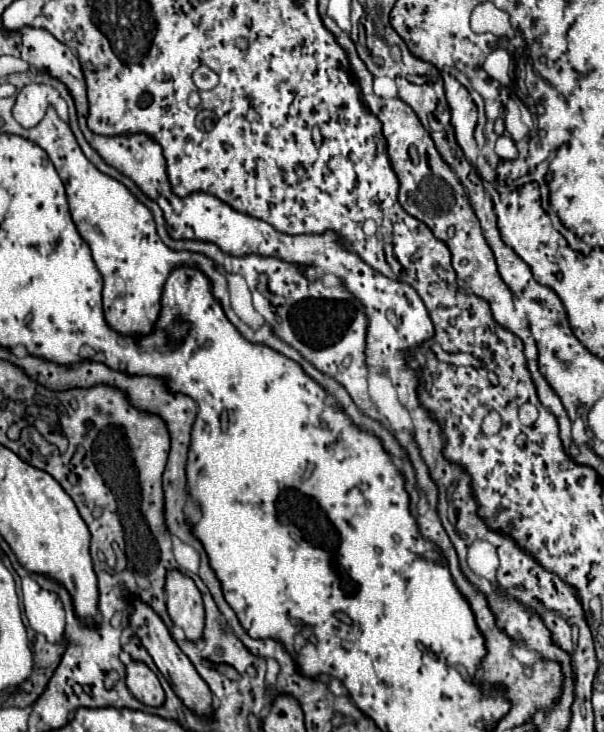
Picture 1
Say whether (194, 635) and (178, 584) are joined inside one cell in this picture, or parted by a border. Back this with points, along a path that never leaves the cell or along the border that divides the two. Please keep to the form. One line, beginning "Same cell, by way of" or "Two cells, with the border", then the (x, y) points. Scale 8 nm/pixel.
Same cell, by way of (187, 610)

